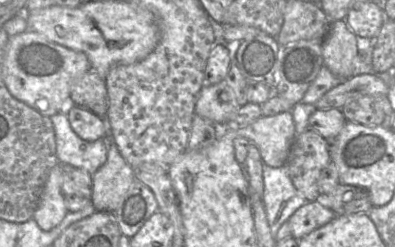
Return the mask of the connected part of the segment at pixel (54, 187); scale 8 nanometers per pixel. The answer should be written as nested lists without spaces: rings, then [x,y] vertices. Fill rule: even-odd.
[[[56,162],[51,168],[32,216],[44,231],[57,226],[68,212],[61,190],[62,165]]]

